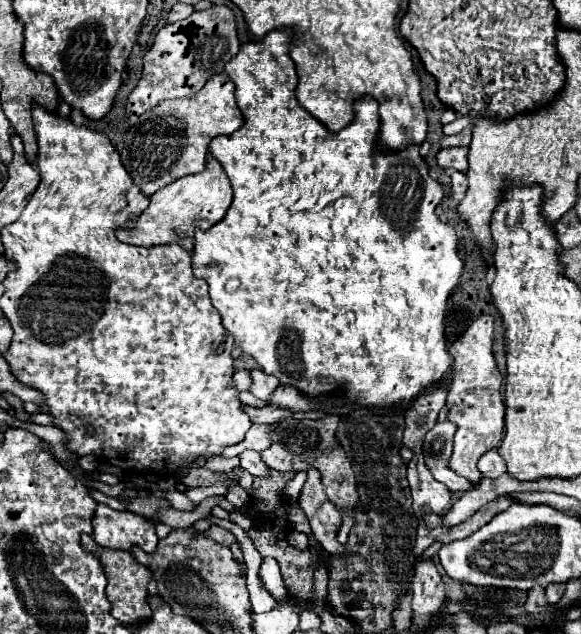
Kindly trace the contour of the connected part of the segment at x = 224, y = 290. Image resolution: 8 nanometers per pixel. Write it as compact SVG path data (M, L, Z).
M272 30L262 40L244 42L234 60L226 64L226 74L236 84L236 100L242 108L244 124L234 134L216 136L210 142L210 154L224 166L234 188L234 200L220 222L208 230L194 230L194 274L208 282L212 304L222 314L222 324L234 338L234 344L244 354L250 354L266 374L276 376L284 384L300 388L312 398L320 398L322 394L338 394L340 388L344 388L347 399L359 406L408 406L410 400L422 394L428 386L436 384L452 364L452 356L446 350L444 316L450 292L456 288L464 264L458 256L456 230L450 224L440 222L436 216L436 206L444 198L444 188L430 176L428 164L420 156L416 144L410 144L402 150L386 150L380 146L380 106L372 96L362 96L362 100L354 102L354 120L340 132L330 132L320 120L300 106L296 100L296 68L294 60L290 58L290 48L296 40L294 36L294 30Z

